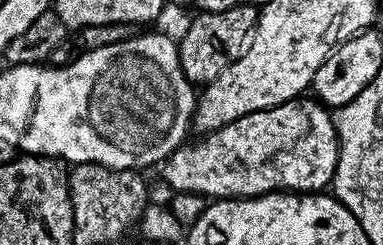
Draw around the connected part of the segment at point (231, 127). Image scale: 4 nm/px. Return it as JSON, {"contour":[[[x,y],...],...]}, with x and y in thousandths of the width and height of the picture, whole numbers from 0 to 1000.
{"contour":[[[770,400],[700,449],[637,465],[559,539],[535,543],[509,588],[478,584],[475,600],[433,641],[418,698],[444,767],[465,784],[520,784],[538,808],[640,808],[684,800],[692,784],[775,784],[830,792],[872,731],[877,665],[875,588],[883,527],[864,445],[828,404]]]}

